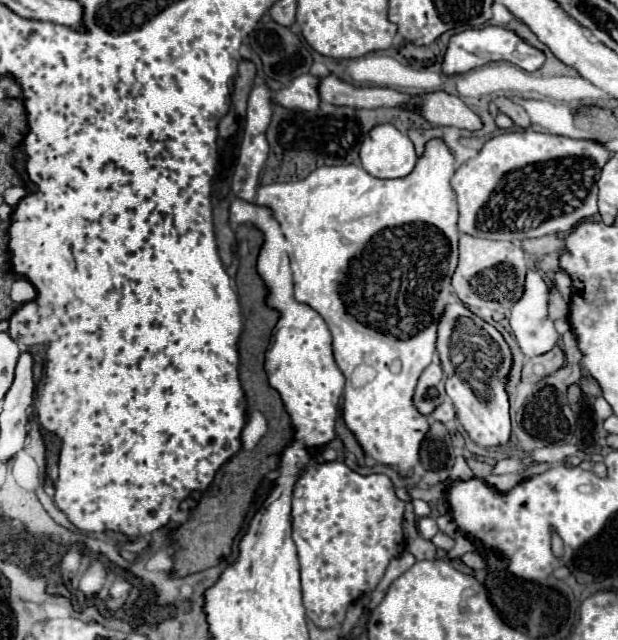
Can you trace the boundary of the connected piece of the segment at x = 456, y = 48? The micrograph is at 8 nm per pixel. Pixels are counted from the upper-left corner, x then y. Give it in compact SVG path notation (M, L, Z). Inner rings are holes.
M487 26L481 30L465 30L461 34L455 34L447 46L445 60L443 60L443 72L445 74L461 74L471 68L483 66L487 62L495 60L507 60L517 64L519 68L525 68L527 72L535 72L545 62L545 54L533 46L529 46L525 40L521 40L515 32L499 28L499 26Z

